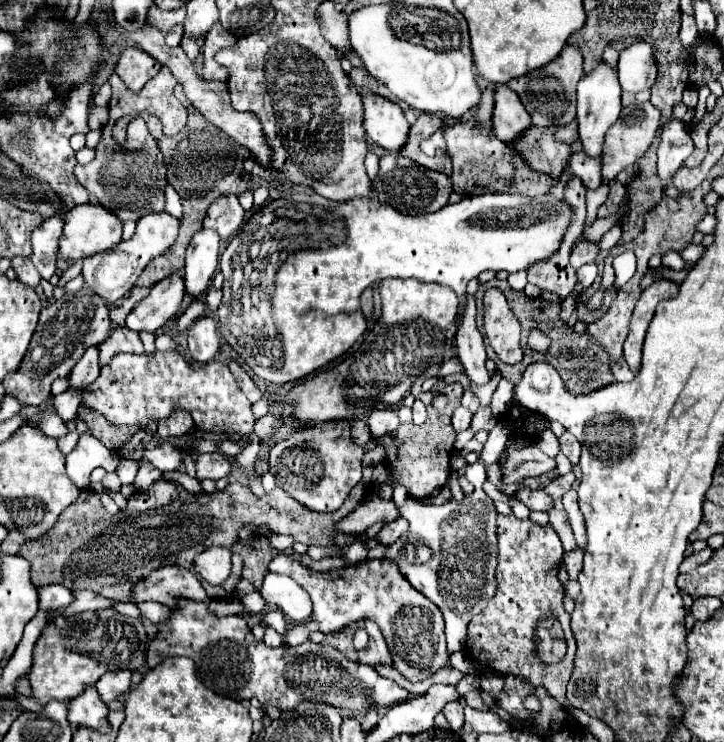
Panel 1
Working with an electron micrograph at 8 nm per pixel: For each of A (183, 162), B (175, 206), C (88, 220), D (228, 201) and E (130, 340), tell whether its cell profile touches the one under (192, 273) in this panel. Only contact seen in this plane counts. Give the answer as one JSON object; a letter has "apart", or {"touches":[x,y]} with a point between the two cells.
{"A":{"touches":[187,248]},"B":"apart","C":"apart","D":{"touches":[216,232]},"E":"apart"}

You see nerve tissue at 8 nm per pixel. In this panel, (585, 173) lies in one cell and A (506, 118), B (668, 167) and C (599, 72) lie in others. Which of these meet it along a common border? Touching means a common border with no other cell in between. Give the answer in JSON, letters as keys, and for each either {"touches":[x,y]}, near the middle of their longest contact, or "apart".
{"A":"apart","B":"apart","C":{"touches":[589,154]}}

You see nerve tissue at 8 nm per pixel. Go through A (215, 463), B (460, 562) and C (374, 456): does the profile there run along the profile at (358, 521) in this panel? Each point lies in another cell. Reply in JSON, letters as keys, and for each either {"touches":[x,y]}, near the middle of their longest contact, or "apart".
{"A":"apart","B":{"touches":[396,507]},"C":"apart"}

